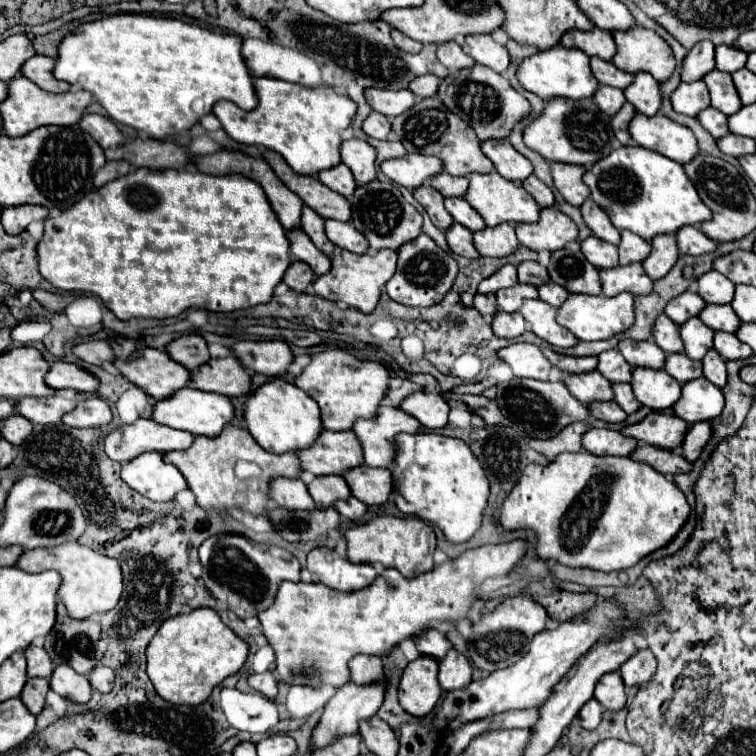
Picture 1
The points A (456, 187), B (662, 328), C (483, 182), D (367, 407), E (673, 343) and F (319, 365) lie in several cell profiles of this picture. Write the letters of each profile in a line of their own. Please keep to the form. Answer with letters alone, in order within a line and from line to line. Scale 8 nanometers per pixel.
A
B E
C
D F

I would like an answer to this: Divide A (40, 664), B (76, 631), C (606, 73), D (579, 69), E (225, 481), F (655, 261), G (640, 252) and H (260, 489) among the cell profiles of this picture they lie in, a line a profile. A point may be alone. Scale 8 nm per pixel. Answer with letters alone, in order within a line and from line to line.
A
B
C
D
E H
F
G

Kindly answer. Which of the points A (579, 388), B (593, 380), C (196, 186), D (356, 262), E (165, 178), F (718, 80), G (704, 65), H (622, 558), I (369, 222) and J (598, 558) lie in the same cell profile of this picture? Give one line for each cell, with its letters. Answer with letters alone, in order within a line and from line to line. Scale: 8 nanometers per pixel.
A B
C E
D
F
G
H J
I

